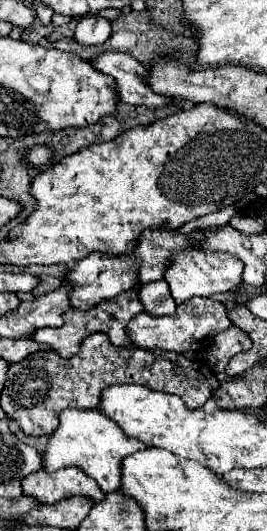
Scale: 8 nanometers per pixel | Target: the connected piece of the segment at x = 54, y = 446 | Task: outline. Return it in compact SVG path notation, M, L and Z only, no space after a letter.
M67 409L59 413L59 427L49 435L41 463L47 473L65 467L79 467L95 479L105 493L111 493L121 485L121 459L139 449L147 449L145 443L137 443L137 439L127 437L117 423L107 419L99 409Z

